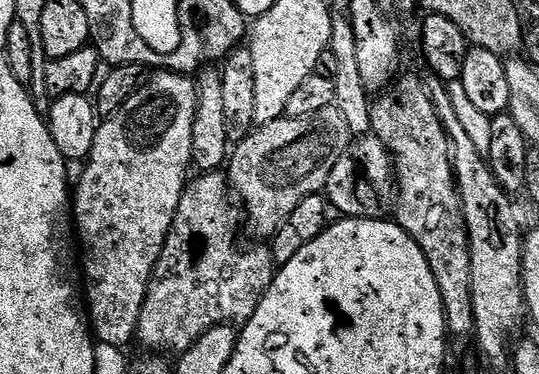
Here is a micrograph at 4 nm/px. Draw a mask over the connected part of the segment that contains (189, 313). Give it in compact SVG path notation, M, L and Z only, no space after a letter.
M200 173L195 176L185 186L184 192L181 194L181 200L178 201L177 211L174 213L173 224L170 225L168 236L162 245L161 255L157 259L157 263L153 267L152 276L148 281L148 288L145 293L145 300L142 301L141 313L138 317L136 325L135 338L145 347L148 353L166 353L162 351L174 351L174 353L184 352L211 327L229 325L243 325L247 323L250 317L254 317L254 313L258 309L258 305L264 299L264 294L268 292L268 286L272 284L274 278L274 260L271 250L267 246L264 247L240 247L240 243L236 240L236 230L242 227L242 211L235 203L232 204L233 196L230 194L230 186L227 178L220 173Z

